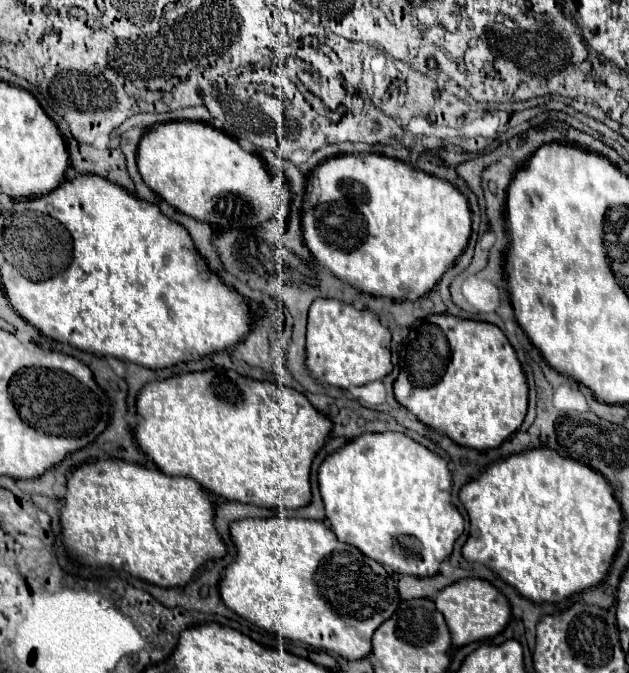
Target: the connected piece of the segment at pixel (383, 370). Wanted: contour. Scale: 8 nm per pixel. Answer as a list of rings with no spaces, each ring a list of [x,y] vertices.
[[[332,298],[314,300],[308,312],[306,370],[316,382],[336,388],[364,386],[372,380],[382,380],[392,372],[390,330],[382,326],[370,310],[356,310]]]

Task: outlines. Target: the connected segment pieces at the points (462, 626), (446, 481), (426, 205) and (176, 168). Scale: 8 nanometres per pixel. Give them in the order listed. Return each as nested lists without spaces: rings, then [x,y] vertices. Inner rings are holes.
[[[464,578],[440,590],[440,594],[436,596],[436,610],[444,614],[454,646],[464,646],[470,642],[496,636],[504,630],[510,618],[510,604],[504,598],[504,594],[500,594],[490,582],[480,578]]]
[[[398,432],[358,436],[326,456],[318,468],[318,486],[326,520],[336,538],[360,548],[368,558],[390,566],[398,574],[434,576],[440,562],[452,554],[456,538],[464,532],[464,518],[450,500],[452,476],[446,460]]]
[[[346,154],[318,164],[306,180],[302,236],[312,256],[336,278],[372,296],[418,300],[462,254],[470,236],[468,200],[446,180],[414,170],[384,154]]]
[[[182,120],[182,122],[166,122],[150,128],[138,144],[136,164],[146,186],[152,192],[156,192],[160,198],[164,198],[170,206],[174,206],[186,216],[192,216],[202,222],[210,222],[220,228],[226,228],[226,226],[236,230],[254,228],[270,220],[280,206],[276,180],[270,174],[270,170],[264,166],[264,162],[256,154],[242,150],[234,138],[202,122]],[[222,202],[226,202],[224,210],[220,210]]]

